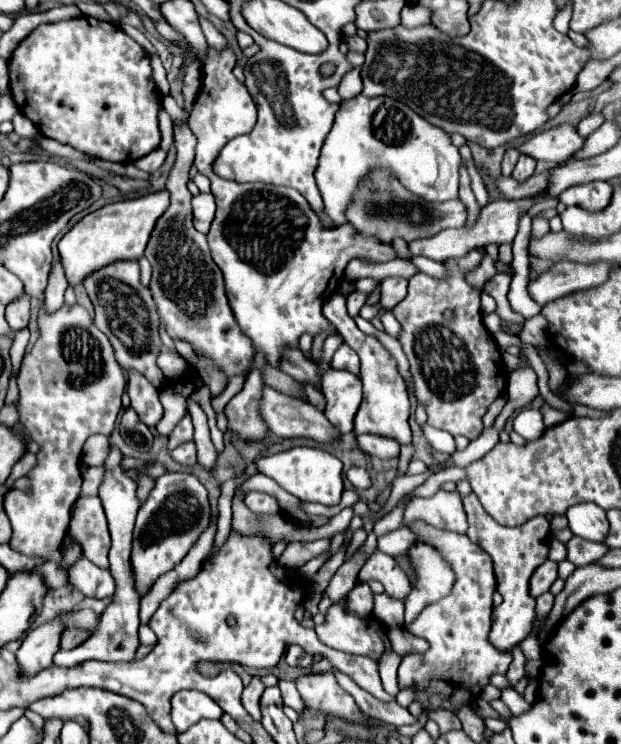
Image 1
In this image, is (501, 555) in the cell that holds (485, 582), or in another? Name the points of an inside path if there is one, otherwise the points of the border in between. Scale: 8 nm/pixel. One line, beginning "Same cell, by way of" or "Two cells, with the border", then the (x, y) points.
Two cells, with the border (466, 534), (470, 541), (480, 545), (492, 558), (498, 586), (497, 591)

